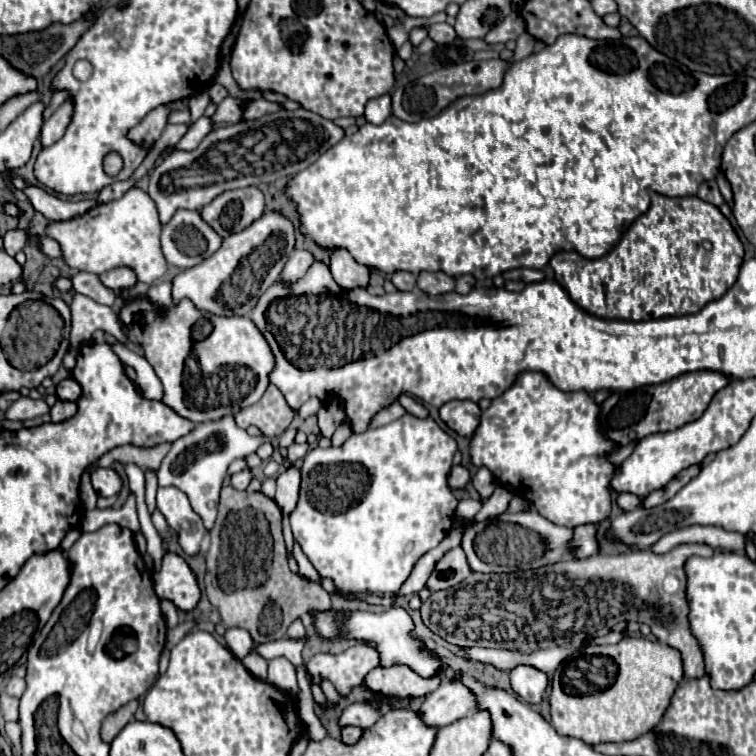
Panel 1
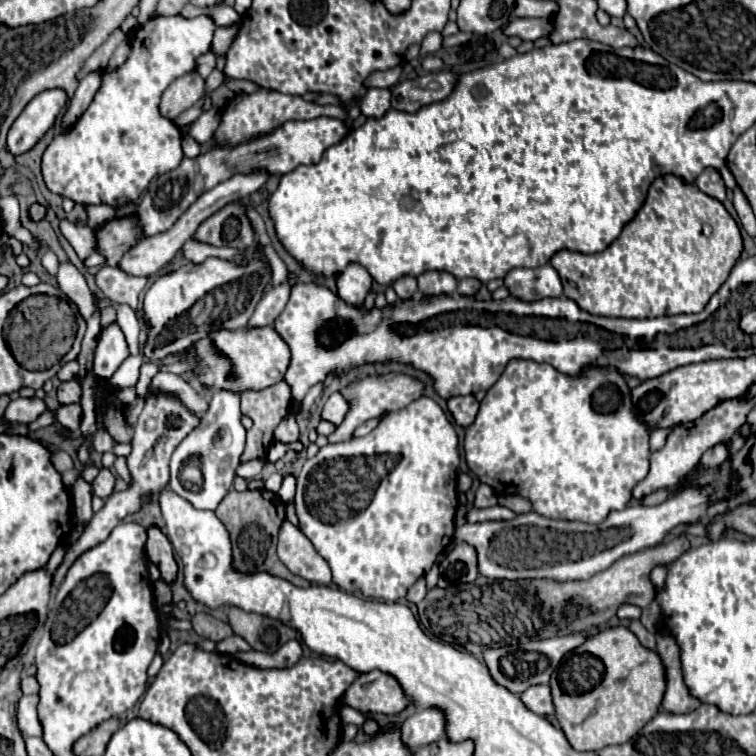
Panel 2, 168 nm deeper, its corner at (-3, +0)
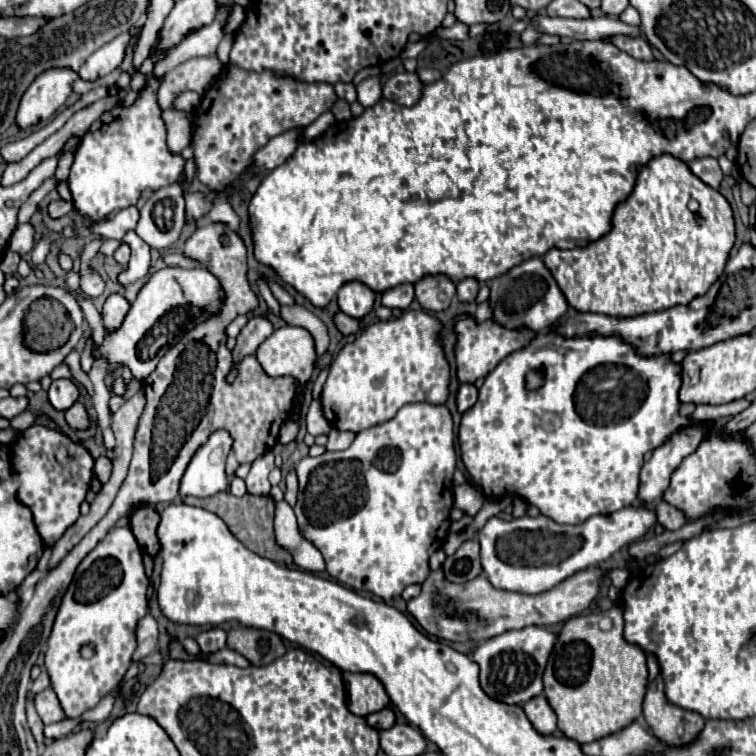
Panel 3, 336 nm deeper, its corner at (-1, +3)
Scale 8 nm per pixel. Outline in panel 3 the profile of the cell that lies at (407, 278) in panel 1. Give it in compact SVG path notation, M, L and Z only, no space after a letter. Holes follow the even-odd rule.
M402 283L396 285L382 295L382 305L386 307L398 307L398 309L408 309L408 305L414 299L414 285L412 283Z

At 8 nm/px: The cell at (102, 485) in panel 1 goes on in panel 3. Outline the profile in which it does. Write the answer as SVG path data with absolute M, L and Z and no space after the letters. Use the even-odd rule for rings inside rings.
M100 457L96 459L96 465L94 465L94 473L98 477L100 483L106 483L108 477L110 477L110 471L112 471L112 463L108 457Z

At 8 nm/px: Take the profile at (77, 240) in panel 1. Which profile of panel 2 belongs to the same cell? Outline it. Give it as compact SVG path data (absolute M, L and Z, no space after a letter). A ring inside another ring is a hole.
M136 216L114 218L96 232L98 252L106 256L108 266L116 266L120 258L138 242L138 230L134 230Z

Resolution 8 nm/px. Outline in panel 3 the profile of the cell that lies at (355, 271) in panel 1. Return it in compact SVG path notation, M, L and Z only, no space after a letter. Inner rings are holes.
M350 281L350 283L344 283L344 287L340 289L338 305L340 305L342 313L360 319L372 311L374 297L376 295L368 285L364 285L360 281Z

